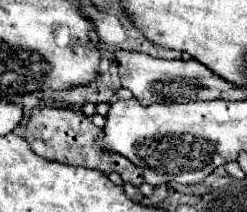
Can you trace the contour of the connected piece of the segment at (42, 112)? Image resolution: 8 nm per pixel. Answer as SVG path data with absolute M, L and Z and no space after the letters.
M37 106L31 110L31 120L25 128L25 140L31 144L31 148L47 158L47 160L57 160L57 162L67 162L91 170L99 170L103 174L119 172L125 182L131 182L133 186L141 186L143 182L143 172L135 164L131 164L125 156L117 152L109 152L97 144L97 140L103 136L103 130L97 128L91 118L87 118L81 112L69 110L69 108L47 108L47 106Z

